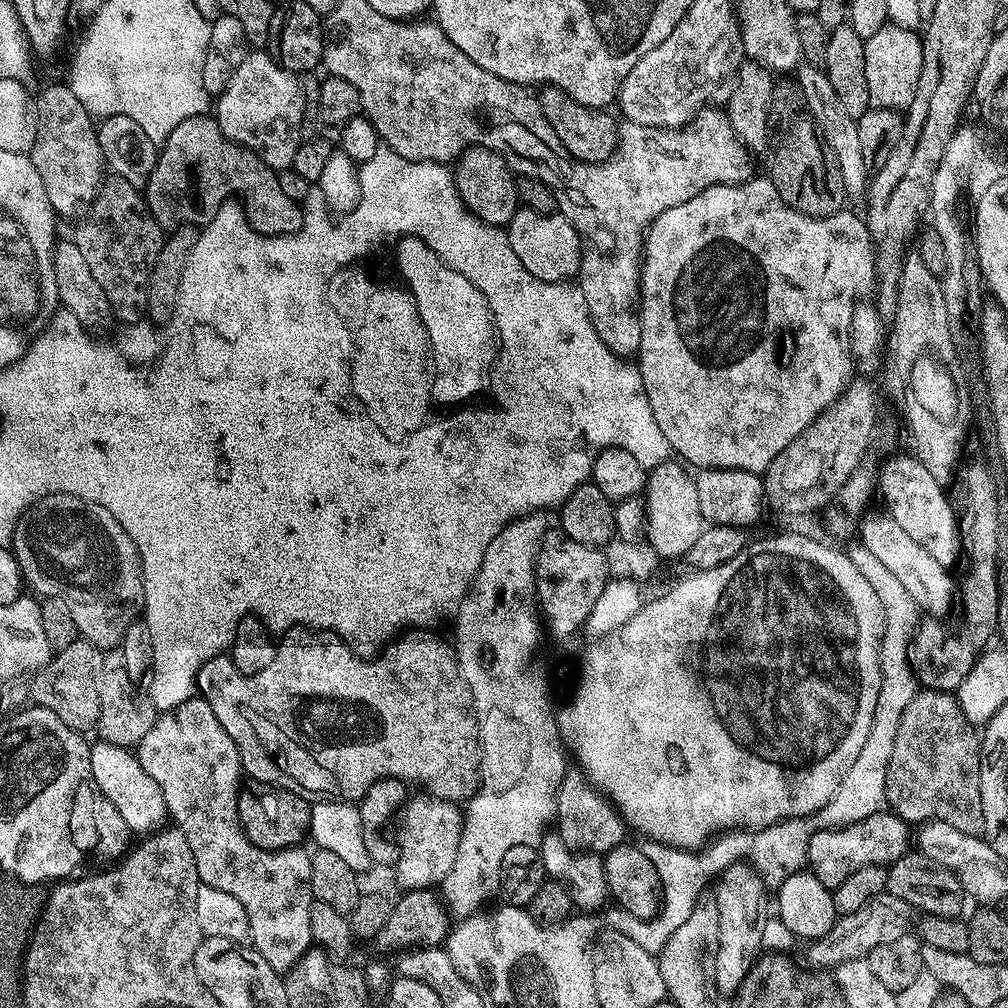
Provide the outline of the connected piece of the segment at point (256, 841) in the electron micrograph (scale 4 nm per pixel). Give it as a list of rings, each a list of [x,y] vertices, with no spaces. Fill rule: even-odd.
[[[249,779],[238,794],[238,818],[246,838],[250,838],[255,848],[267,852],[303,845],[312,827],[312,809],[305,797],[253,779]]]

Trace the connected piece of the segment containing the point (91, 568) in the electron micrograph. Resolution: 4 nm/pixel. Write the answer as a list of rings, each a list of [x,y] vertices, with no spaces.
[[[51,492],[49,496],[41,496],[20,515],[10,545],[20,566],[27,587],[41,597],[53,596],[66,606],[70,606],[70,614],[74,614],[77,633],[83,639],[98,645],[101,650],[115,649],[126,634],[126,626],[137,619],[138,609],[144,594],[144,575],[140,569],[140,555],[126,530],[102,506],[93,500],[83,500],[69,492]]]

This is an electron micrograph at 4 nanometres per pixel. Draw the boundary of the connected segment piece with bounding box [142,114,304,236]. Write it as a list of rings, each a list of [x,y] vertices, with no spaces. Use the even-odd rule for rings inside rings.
[[[208,114],[186,118],[186,122],[178,122],[178,126],[170,130],[168,137],[159,145],[156,165],[142,189],[142,195],[153,218],[168,230],[179,228],[182,224],[207,225],[233,198],[242,202],[248,224],[264,236],[293,236],[304,224],[303,207],[282,191],[277,169],[266,166],[266,162],[262,162],[262,158],[250,149],[227,140],[216,119]]]

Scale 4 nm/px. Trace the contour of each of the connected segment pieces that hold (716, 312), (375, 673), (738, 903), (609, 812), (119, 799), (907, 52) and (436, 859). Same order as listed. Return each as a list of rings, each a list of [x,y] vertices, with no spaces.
[[[753,178],[742,184],[715,184],[702,194],[694,194],[682,206],[670,206],[646,229],[642,243],[640,265],[640,325],[642,342],[638,353],[640,377],[654,410],[654,419],[666,434],[669,449],[685,465],[696,470],[706,468],[737,468],[762,474],[836,400],[849,391],[848,383],[854,375],[851,352],[851,320],[858,309],[856,299],[868,296],[876,288],[876,252],[872,249],[874,237],[868,225],[849,210],[833,216],[807,216],[788,207],[778,194],[771,179]]]
[[[300,630],[295,634],[288,634],[283,637],[283,640],[285,639],[284,644],[282,640],[282,643],[277,647],[274,662],[270,662],[270,666],[266,666],[266,670],[258,670],[258,674],[250,674],[249,676],[242,674],[238,670],[238,666],[234,666],[231,655],[219,654],[209,657],[208,660],[201,664],[196,675],[196,690],[210,706],[210,710],[214,710],[214,712],[220,712],[222,708],[246,708],[246,710],[260,710],[262,708],[262,714],[270,716],[268,720],[272,720],[276,724],[278,722],[292,722],[292,718],[296,718],[296,714],[300,714],[300,716],[304,714],[306,722],[312,722],[312,720],[320,722],[320,728],[324,728],[328,732],[328,742],[330,742],[330,738],[334,738],[332,742],[338,742],[338,738],[340,738],[340,742],[346,740],[346,744],[350,746],[350,740],[356,738],[356,762],[348,762],[346,764],[348,772],[344,774],[344,784],[348,788],[348,802],[359,802],[366,794],[366,790],[370,790],[370,786],[383,776],[398,776],[405,782],[413,782],[412,780],[437,780],[438,783],[445,784],[448,788],[454,787],[455,784],[475,785],[480,771],[480,739],[478,738],[476,706],[472,703],[468,681],[460,673],[460,666],[453,649],[449,645],[448,649],[434,633],[428,631],[432,630],[401,631],[383,649],[385,652],[377,660],[363,660],[362,657],[355,656],[355,654],[360,654],[354,651],[353,645],[346,643],[342,637],[337,636],[334,632],[327,630]]]
[[[737,862],[724,869],[714,884],[718,898],[718,958],[716,959],[716,986],[722,993],[735,993],[746,974],[761,955],[762,930],[770,917],[769,889],[764,879],[748,862]]]
[[[569,767],[565,771],[556,799],[555,819],[558,824],[560,820],[560,837],[568,844],[579,846],[581,849],[597,854],[606,853],[614,846],[625,843],[626,821],[615,803],[589,780],[588,773],[583,767],[575,767]]]
[[[96,742],[91,745],[90,770],[94,774],[94,782],[98,782],[98,790],[110,798],[114,810],[122,814],[122,822],[126,822],[129,833],[148,834],[166,818],[166,809],[162,790],[146,770],[142,770],[140,760],[135,751],[120,748],[116,744]]]
[[[886,23],[878,34],[864,41],[866,50],[866,86],[870,90],[873,108],[903,109],[918,90],[918,78],[922,74],[923,39],[915,31],[894,23]]]
[[[409,795],[404,801],[400,812],[402,818],[401,836],[398,837],[402,843],[400,853],[394,865],[396,876],[400,879],[401,889],[409,888],[432,888],[439,885],[448,875],[454,866],[454,858],[458,858],[458,842],[462,838],[464,830],[465,813],[456,804],[443,800],[440,796],[416,796]]]

